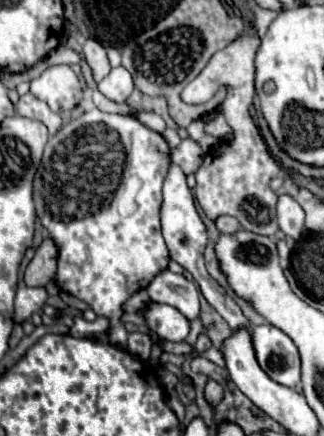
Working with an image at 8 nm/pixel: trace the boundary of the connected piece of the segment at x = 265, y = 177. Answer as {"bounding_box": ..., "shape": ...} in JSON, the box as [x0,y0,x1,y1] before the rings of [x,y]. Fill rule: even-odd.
{"bounding_box":[182,23,280,235],"shape":[[[246,23],[244,31],[228,47],[214,53],[204,71],[182,91],[186,103],[206,103],[212,99],[212,93],[218,87],[226,87],[228,95],[222,103],[222,115],[234,131],[234,139],[226,147],[216,147],[206,153],[204,163],[196,171],[196,199],[200,201],[202,211],[210,221],[216,221],[220,215],[234,217],[242,229],[258,235],[276,235],[276,193],[268,187],[272,175],[278,175],[280,167],[274,157],[268,153],[268,147],[250,117],[250,105],[254,99],[254,57],[260,47],[258,29],[254,23]]]}

